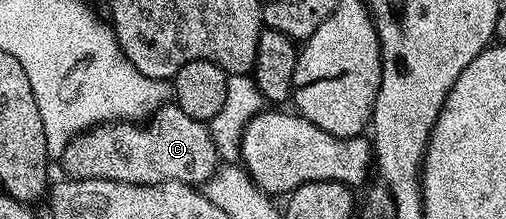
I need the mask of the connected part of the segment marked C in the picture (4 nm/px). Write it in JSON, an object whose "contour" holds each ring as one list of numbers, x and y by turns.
{"contour":[[169,102,161,104,145,124,118,120,107,124,95,124,93,128,79,132,62,149,58,163,64,167,63,175,73,180,113,180,127,184,165,184,177,180,179,184,204,186,216,173,218,155,209,132,209,125,190,118,175,102]]}

